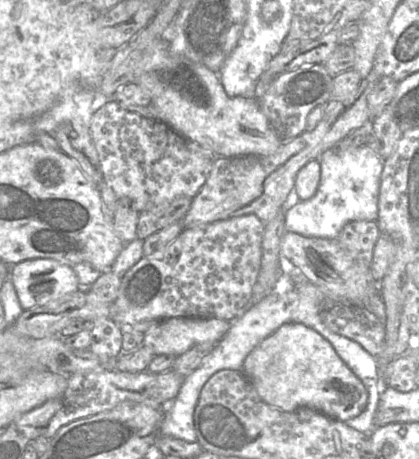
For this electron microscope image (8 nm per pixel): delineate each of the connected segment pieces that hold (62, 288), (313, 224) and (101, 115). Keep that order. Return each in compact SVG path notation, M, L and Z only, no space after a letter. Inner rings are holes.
M52 259L24 260L11 266L10 279L23 310L61 300L81 287L72 266Z
M366 146L343 151L331 148L320 155L319 162L321 173L317 192L309 200L299 200L293 207L285 208L285 230L306 237L336 239L349 221L377 221L380 179L384 168L384 160L377 152Z
M108 99L100 104L99 108L97 109L97 111L95 111L92 117L90 132L99 158L102 180L104 180L104 182L114 191L117 199L124 197L129 198L137 212L149 210L161 204L171 202L179 197L194 198L199 193L203 184L206 182L206 179L212 169L213 163L217 158L217 156L208 148L205 148L195 142L188 140L187 138L183 137L182 135L168 127L166 124L157 121L156 119L150 119L135 112L124 109L114 99Z

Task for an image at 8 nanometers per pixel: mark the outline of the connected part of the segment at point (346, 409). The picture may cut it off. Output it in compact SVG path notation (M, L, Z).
M300 323L283 324L263 339L246 357L242 372L264 402L284 412L307 407L346 422L360 415L368 401L365 386L337 355L332 345L317 331Z

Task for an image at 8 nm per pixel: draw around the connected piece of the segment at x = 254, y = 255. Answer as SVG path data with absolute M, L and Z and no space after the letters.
M247 214L227 220L220 220L202 227L183 229L178 237L164 250L149 256L143 256L134 266L132 266L121 276L121 283L117 297L111 304L110 318L122 330L125 328L133 328L142 332L143 334L153 323L173 317L218 318L226 321L234 321L243 308L247 306L252 296L253 288L260 270L264 231L265 223L254 214Z

